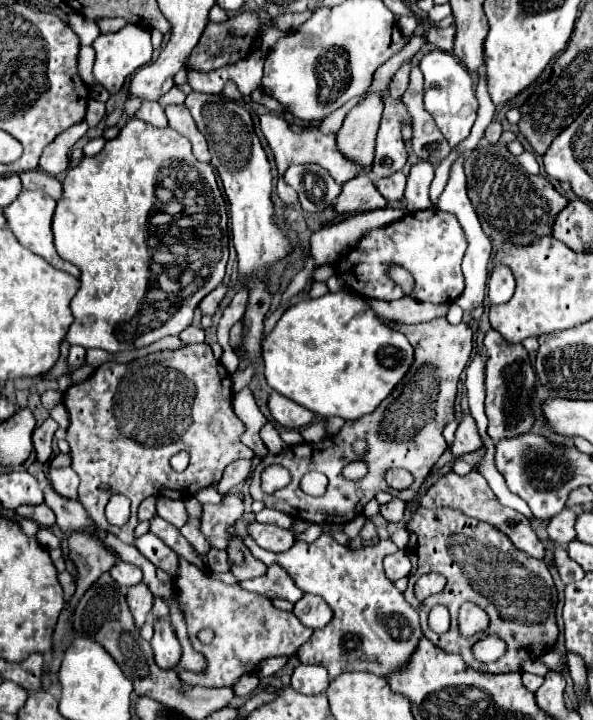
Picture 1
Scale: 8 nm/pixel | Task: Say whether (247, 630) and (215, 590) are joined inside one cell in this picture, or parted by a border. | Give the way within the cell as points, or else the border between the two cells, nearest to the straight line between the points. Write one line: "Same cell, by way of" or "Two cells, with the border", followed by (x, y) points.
Same cell, by way of (232, 626)

